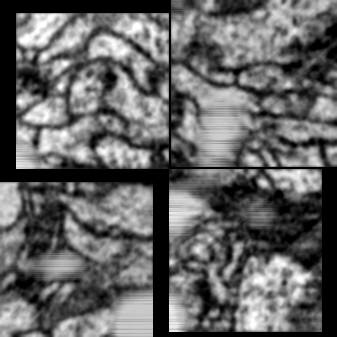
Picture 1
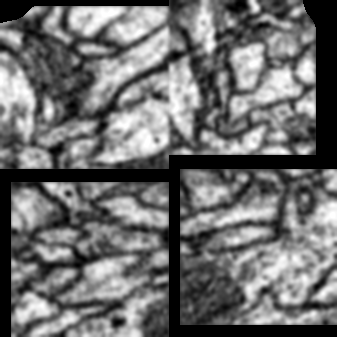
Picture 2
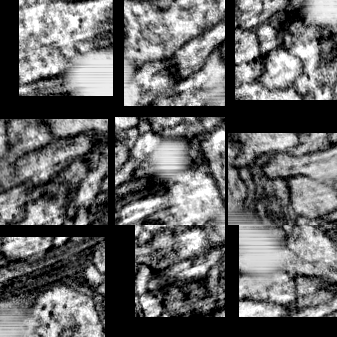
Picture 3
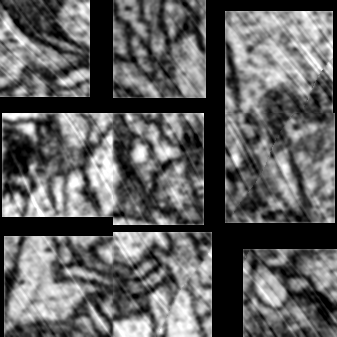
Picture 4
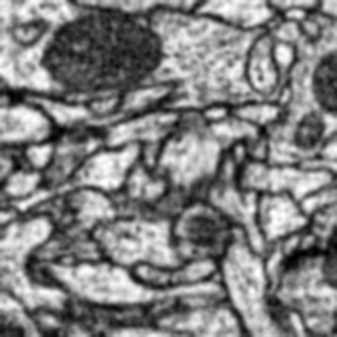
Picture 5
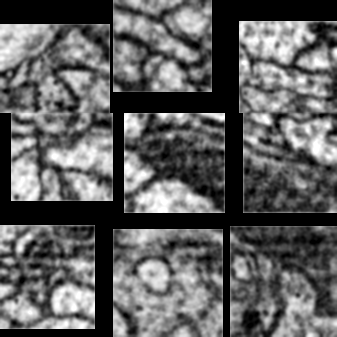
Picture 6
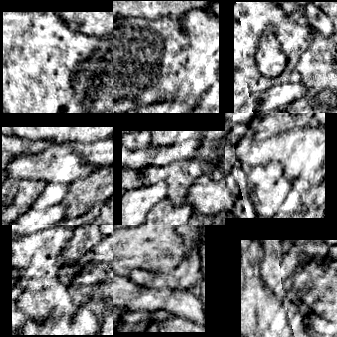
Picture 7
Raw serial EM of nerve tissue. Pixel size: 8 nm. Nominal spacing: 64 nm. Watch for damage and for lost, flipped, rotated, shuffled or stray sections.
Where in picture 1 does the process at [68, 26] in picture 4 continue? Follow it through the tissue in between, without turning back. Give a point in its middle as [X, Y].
[298, 183]

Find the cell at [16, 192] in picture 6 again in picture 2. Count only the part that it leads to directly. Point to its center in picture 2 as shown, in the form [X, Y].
[245, 64]

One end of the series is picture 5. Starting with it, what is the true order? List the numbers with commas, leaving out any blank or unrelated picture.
5, 7, 2, 4, 3, 1, 6

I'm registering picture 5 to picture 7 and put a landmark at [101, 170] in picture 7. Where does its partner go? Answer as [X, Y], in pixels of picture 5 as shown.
[79, 128]

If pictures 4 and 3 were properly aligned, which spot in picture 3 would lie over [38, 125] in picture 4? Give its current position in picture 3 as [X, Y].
[158, 283]

